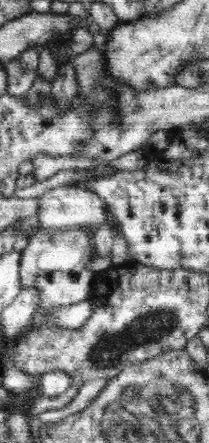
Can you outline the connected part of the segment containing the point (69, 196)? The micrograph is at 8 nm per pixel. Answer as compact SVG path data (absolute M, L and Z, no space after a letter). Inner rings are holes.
M77 184L53 188L53 190L45 192L34 204L39 206L37 217L40 228L43 229L81 228L92 230L101 224L112 222L104 200L84 186Z

